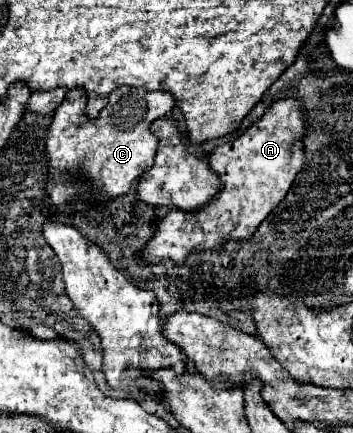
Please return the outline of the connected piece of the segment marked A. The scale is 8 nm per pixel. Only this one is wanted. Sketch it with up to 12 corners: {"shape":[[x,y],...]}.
{"shape":[[276,101],[207,161],[222,189],[170,209],[142,263],[250,239],[304,163],[304,113]]}

